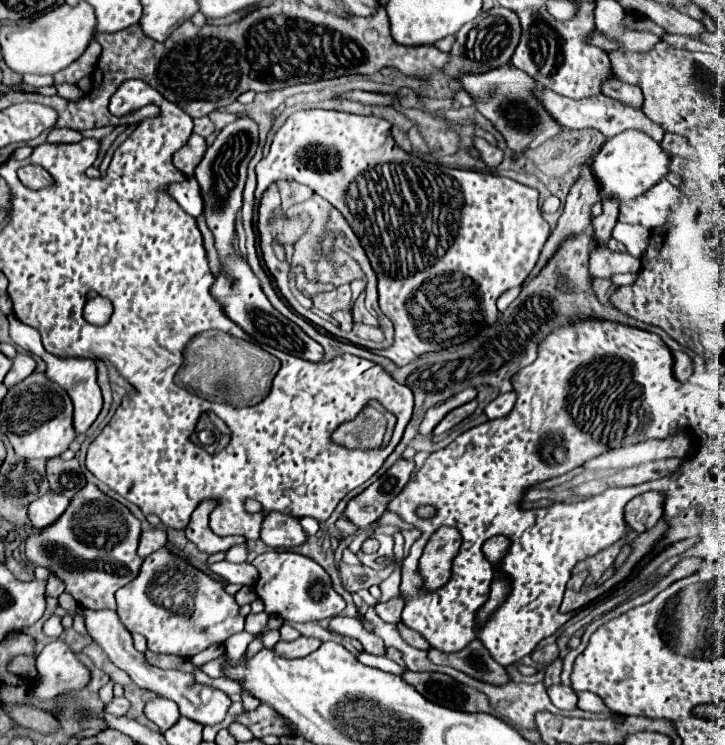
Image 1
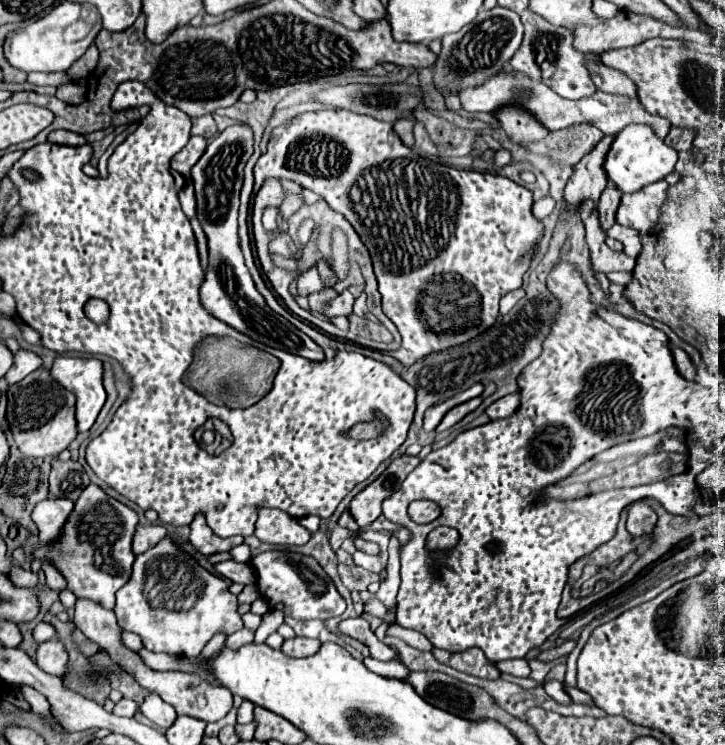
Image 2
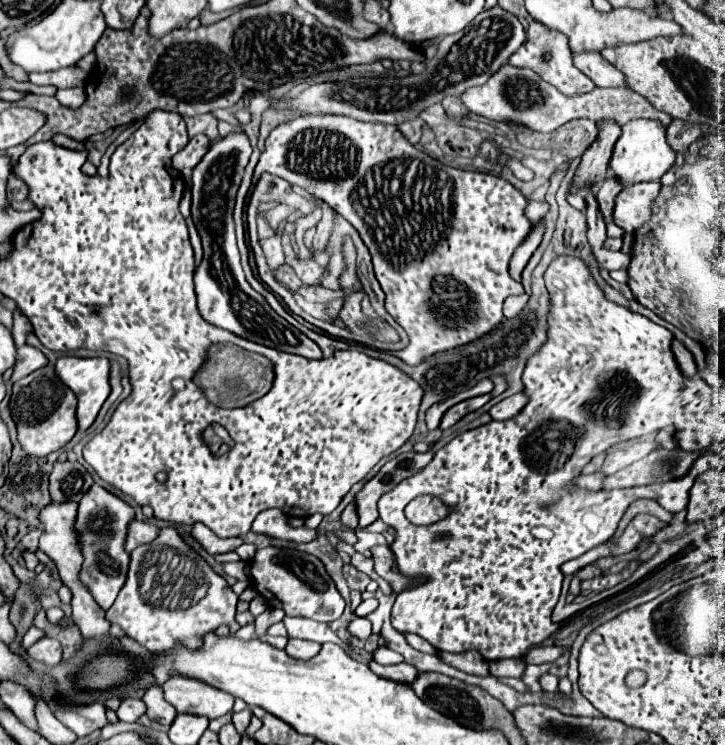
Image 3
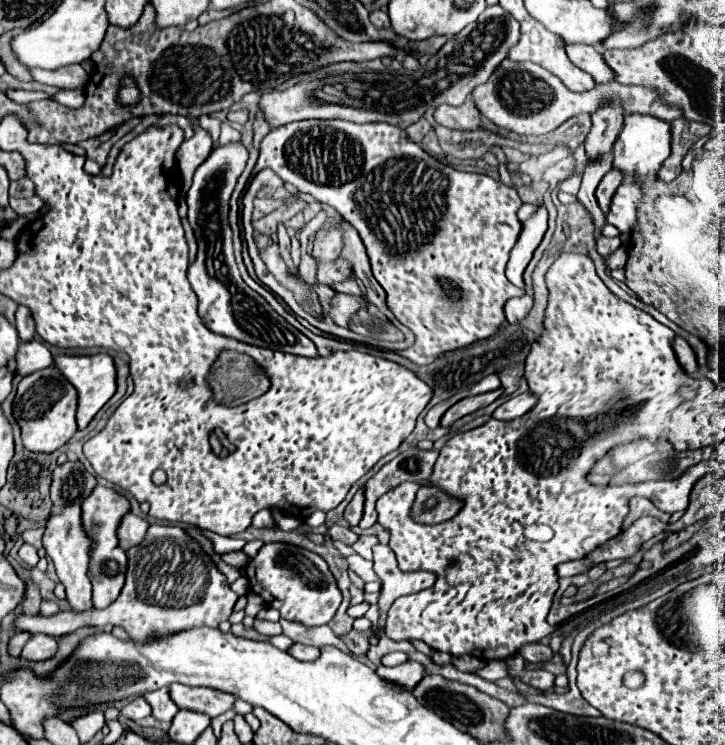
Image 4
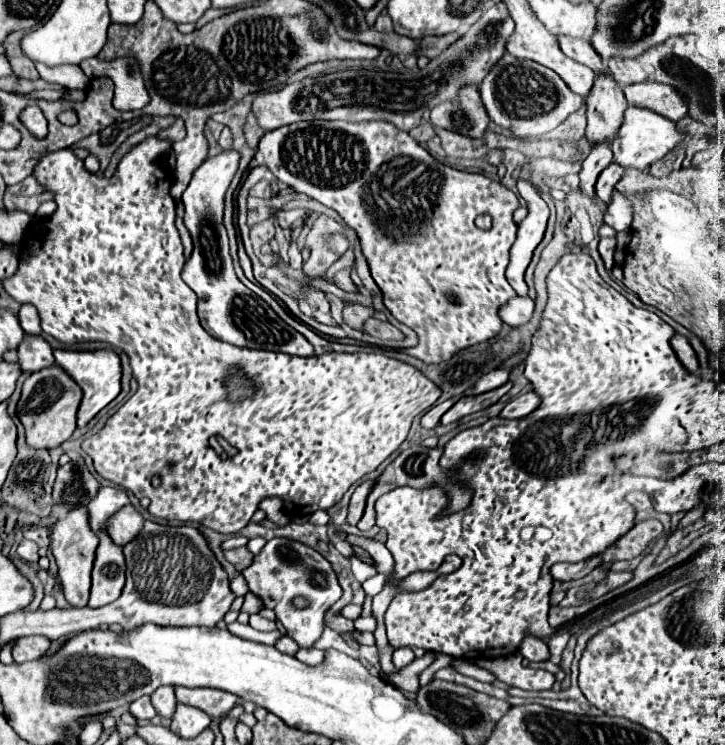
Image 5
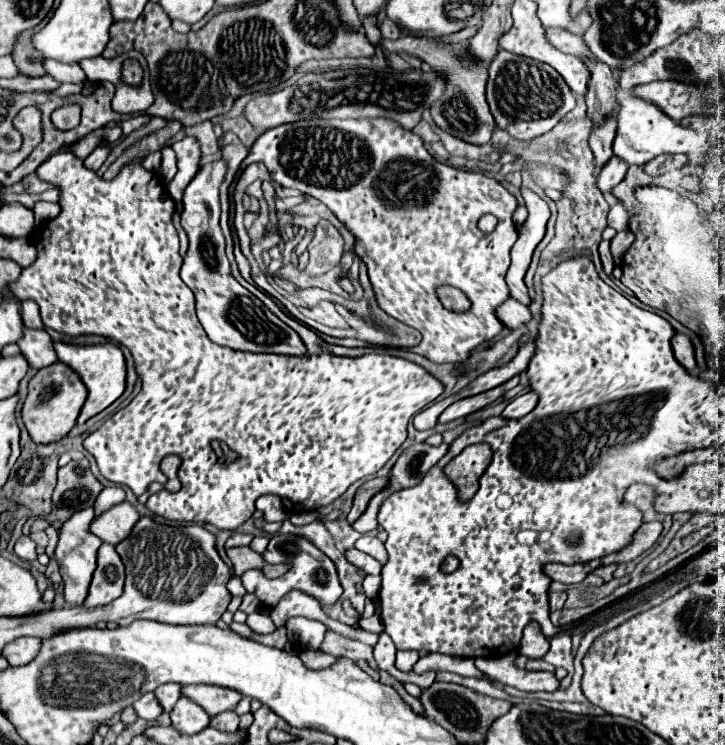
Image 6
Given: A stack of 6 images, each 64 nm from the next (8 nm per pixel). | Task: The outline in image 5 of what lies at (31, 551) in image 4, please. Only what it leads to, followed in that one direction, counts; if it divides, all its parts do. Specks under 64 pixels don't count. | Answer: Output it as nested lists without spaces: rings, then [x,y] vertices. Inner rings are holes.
[[[22,540],[20,546],[18,546],[18,556],[30,564],[36,564],[38,562],[38,544],[36,542],[30,542],[30,540]]]

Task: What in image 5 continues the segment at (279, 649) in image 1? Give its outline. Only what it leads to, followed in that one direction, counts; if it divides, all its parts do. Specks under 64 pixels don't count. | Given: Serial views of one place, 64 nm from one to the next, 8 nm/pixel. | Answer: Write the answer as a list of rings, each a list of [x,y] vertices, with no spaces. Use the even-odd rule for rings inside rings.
[[[300,648],[300,650],[296,652],[296,658],[298,658],[300,662],[304,662],[304,664],[316,666],[316,664],[320,664],[320,662],[324,660],[324,652],[318,650],[318,648]]]

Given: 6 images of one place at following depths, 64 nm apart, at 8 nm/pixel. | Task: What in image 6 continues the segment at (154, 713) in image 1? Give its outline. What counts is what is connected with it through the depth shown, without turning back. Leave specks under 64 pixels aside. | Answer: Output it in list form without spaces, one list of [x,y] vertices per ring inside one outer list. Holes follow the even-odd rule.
[[[162,684],[160,688],[156,688],[154,694],[156,694],[156,698],[158,698],[158,702],[166,714],[172,712],[176,700],[180,698],[180,688],[182,688],[180,684]]]

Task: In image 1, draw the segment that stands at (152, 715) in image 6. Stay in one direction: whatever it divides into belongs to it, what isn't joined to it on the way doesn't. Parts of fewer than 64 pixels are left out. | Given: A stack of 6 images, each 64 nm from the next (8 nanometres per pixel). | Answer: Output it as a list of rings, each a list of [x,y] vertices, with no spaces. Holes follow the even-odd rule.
[[[114,696],[110,704],[104,704],[104,710],[106,710],[108,714],[112,714],[112,716],[124,716],[128,708],[130,708],[130,702],[128,702],[124,696],[120,696],[120,698]]]

